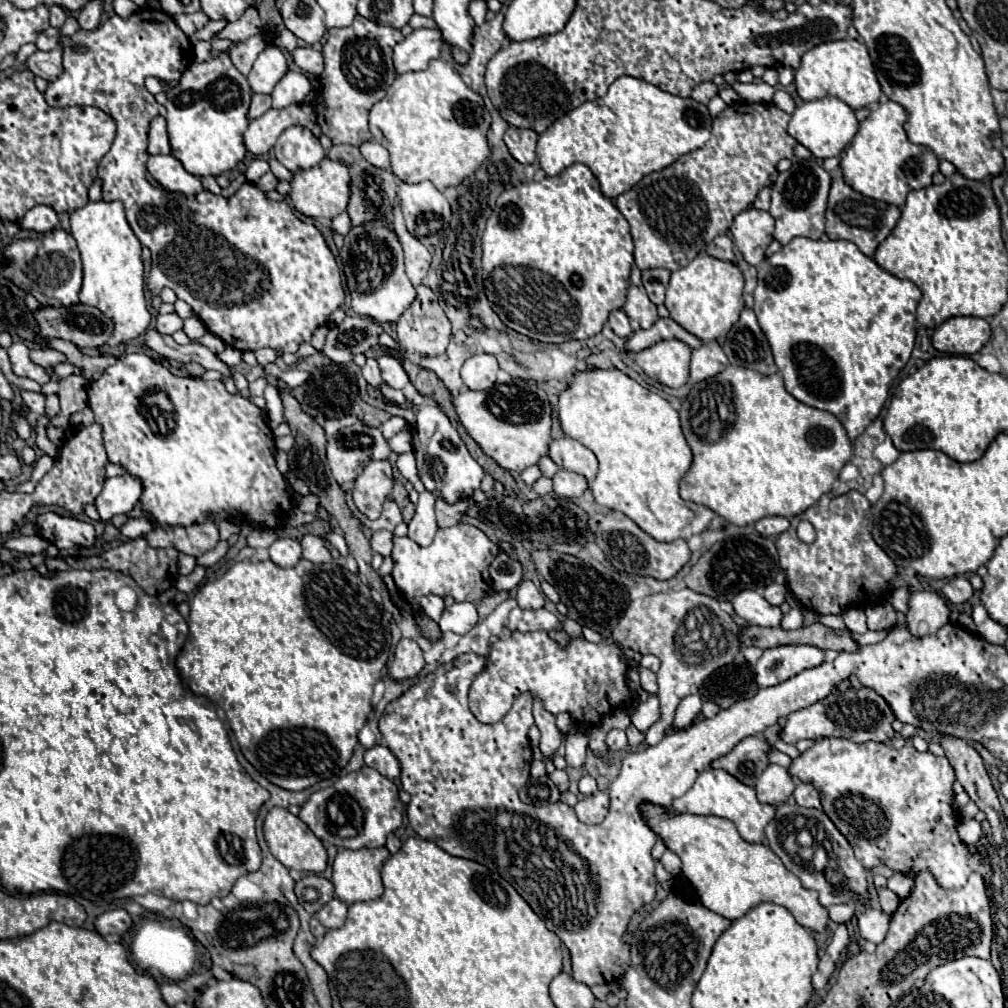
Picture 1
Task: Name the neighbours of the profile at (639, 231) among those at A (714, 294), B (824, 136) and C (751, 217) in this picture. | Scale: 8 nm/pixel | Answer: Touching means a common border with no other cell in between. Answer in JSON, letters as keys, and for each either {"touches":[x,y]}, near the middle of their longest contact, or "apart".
{"A":{"touches":[688,263]},"B":{"touches":[788,131]},"C":{"touches":[734,217]}}

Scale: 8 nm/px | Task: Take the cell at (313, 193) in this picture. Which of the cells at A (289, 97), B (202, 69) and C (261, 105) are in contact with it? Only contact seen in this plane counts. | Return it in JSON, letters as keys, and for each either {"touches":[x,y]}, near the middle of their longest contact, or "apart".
{"A":"apart","B":"apart","C":"apart"}

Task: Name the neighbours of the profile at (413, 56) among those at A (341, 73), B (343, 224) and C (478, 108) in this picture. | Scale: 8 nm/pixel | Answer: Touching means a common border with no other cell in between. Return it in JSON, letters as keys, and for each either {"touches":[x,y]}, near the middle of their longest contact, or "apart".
{"A":{"touches":[392,55]},"B":"apart","C":{"touches":[419,70]}}

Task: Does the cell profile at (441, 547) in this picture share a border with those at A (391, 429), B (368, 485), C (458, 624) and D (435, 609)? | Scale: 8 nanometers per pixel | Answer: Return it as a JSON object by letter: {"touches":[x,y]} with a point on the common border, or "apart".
{"A":"apart","B":"apart","C":{"touches":[465,601]},"D":{"touches":[429,594]}}

